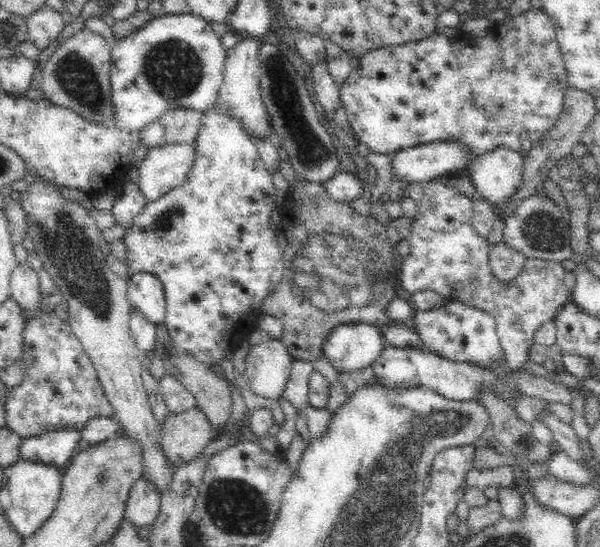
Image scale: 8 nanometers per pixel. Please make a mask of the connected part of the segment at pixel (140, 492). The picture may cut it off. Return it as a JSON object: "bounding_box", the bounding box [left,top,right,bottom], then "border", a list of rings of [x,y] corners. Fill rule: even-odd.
{"bounding_box":[124,477,160,529],"border":[[[141,477],[129,492],[126,508],[124,511],[125,520],[133,525],[133,529],[145,528],[155,523],[160,514],[159,494],[152,484],[145,482]]]}

